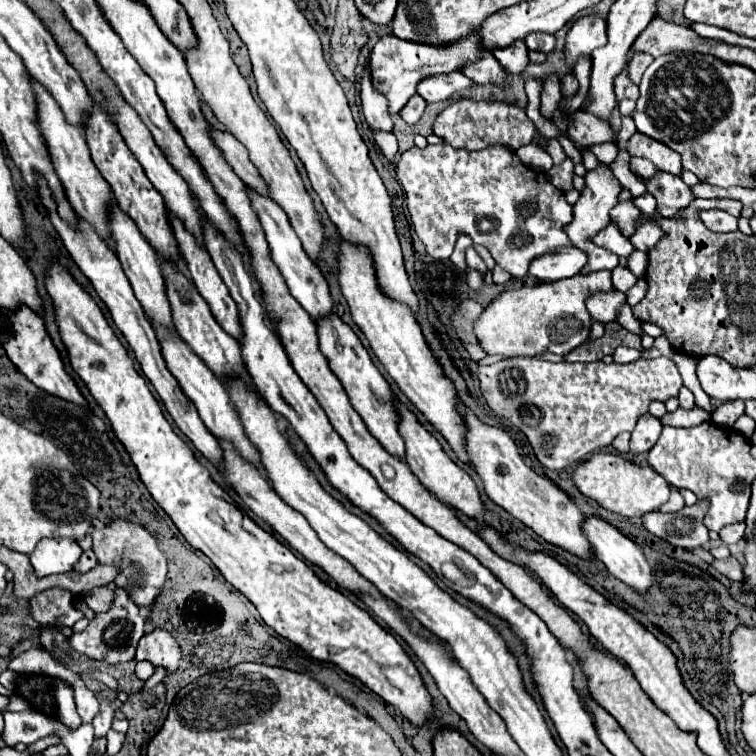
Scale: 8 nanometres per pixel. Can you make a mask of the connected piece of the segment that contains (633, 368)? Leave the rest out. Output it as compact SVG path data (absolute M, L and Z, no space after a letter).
M537 356L533 358L505 358L491 366L479 366L477 378L481 384L481 394L489 408L507 420L511 420L529 440L537 460L547 470L563 470L571 464L577 464L591 456L595 450L601 450L613 442L621 432L631 432L637 420L649 410L653 400L667 402L677 396L683 380L673 360L659 358L637 358L631 364L605 364L605 362L547 362Z

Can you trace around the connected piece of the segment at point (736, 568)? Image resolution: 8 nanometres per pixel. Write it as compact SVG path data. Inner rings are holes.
M734 557L724 560L711 560L709 564L720 574L727 576L729 580L741 581L743 579L743 568Z

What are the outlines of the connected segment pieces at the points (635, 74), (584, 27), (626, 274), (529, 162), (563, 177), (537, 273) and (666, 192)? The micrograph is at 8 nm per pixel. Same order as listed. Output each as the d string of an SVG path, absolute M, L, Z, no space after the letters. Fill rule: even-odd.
M637 52L637 54L633 56L631 64L629 64L629 78L631 78L635 84L639 84L645 68L647 68L651 62L653 62L653 56L643 54L643 52Z
M583 16L573 22L567 34L567 64L575 66L579 54L591 54L595 48L607 44L607 26L601 16Z
M617 266L613 270L613 288L617 288L619 292L627 292L633 284L637 284L637 280L639 278L631 270L627 270L627 268Z
M537 144L521 146L521 150L517 152L517 156L521 158L521 162L525 162L525 166L535 168L535 170L541 170L541 172L547 172L553 166L551 156L543 148L539 148Z
M567 158L563 164L553 166L549 172L549 180L559 188L559 190L573 190L573 162Z
M563 246L559 250L553 250L551 254L541 254L531 262L529 274L535 276L537 280L553 282L553 280L563 280L575 276L583 266L587 264L587 254L573 248L573 246Z
M657 172L655 178L647 180L647 192L655 196L659 216L663 218L673 218L677 210L687 208L695 200L691 188L679 176L667 172Z

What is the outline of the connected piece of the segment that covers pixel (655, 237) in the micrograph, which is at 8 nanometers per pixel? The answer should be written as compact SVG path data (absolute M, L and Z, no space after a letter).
M645 222L639 226L639 230L631 236L631 242L637 250L643 250L643 252L649 252L655 242L659 242L659 238L663 238L663 230L657 222Z

